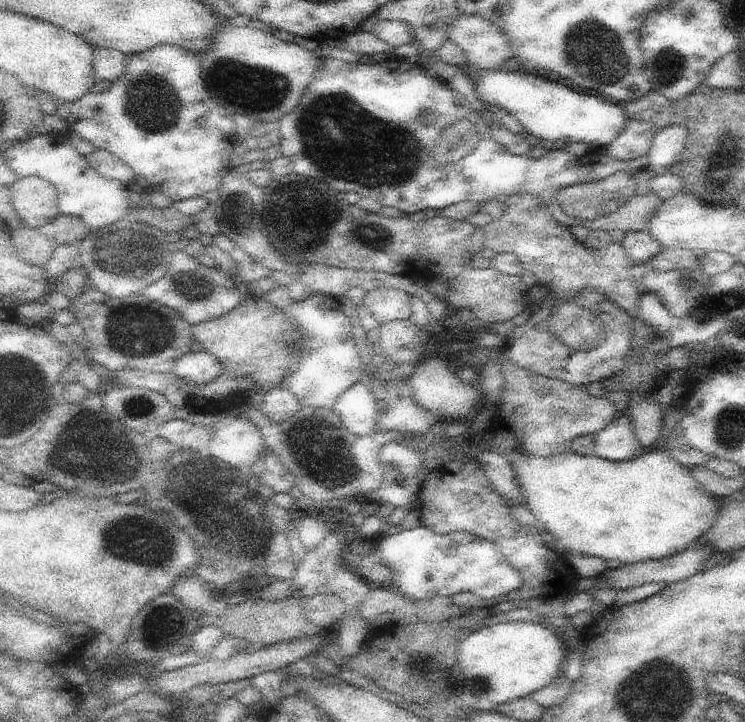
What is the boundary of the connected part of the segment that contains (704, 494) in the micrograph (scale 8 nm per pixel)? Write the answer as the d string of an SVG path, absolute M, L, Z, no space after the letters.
M658 446L652 450L647 450L638 458L628 459L627 461L613 461L612 459L602 458L596 454L581 455L572 450L565 453L553 454L550 456L540 456L532 453L523 453L516 451L509 455L516 478L523 494L525 505L532 511L532 514L541 522L545 530L550 531L557 547L554 549L560 554L570 551L571 553L580 553L585 555L594 555L610 559L618 559L622 564L634 564L647 560L662 560L667 556L679 553L681 550L694 544L707 530L716 522L717 514L723 504L723 500L715 497L702 483L699 483L693 475L693 472L679 462L676 462L668 451Z

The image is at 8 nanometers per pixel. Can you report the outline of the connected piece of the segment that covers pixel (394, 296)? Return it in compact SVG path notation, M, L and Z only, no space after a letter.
M379 287L366 292L362 302L381 326L396 319L410 319L412 316L410 297L400 289Z

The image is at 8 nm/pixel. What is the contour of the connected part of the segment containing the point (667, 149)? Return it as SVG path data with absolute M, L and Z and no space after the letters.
M670 125L657 131L647 154L654 175L668 173L672 164L678 164L687 145L688 133L682 125Z

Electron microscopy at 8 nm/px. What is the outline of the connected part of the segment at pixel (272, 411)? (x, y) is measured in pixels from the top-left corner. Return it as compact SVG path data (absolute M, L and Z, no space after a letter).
M278 387L263 396L261 409L272 422L282 424L300 412L300 402L294 393Z

